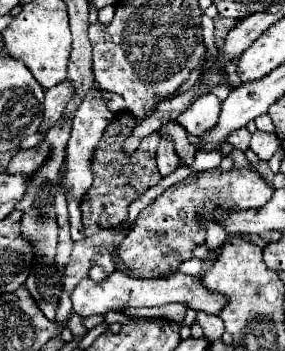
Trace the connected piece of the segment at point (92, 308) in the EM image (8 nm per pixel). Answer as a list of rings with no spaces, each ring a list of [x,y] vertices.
[[[112,272],[104,282],[94,282],[90,278],[84,278],[72,292],[72,302],[74,302],[74,312],[78,316],[92,316],[92,314],[106,314],[110,310],[124,310],[124,308],[142,308],[142,306],[164,306],[172,302],[180,302],[186,308],[200,310],[212,316],[218,316],[220,310],[226,308],[228,298],[210,292],[196,276],[186,276],[186,274],[174,274],[164,280],[138,280],[132,276],[126,276],[124,272]]]

